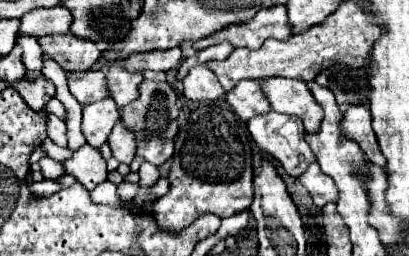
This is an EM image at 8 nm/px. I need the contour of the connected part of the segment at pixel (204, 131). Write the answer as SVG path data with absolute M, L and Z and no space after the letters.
M187 102L179 116L179 134L169 168L169 192L153 206L159 228L179 234L207 212L233 216L253 202L253 152L247 126L223 102Z

